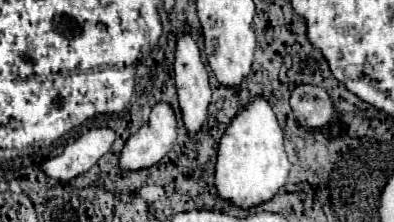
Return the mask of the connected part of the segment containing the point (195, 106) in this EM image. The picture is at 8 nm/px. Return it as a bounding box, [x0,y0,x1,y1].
[174,34,210,134]

